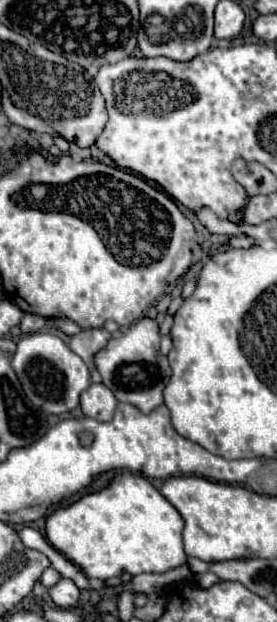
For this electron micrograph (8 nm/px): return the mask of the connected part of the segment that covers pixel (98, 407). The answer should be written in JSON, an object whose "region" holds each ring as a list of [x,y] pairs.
{"region":[[[92,384],[88,390],[80,394],[80,408],[82,414],[94,418],[98,422],[110,422],[114,416],[118,400],[104,384]]]}

